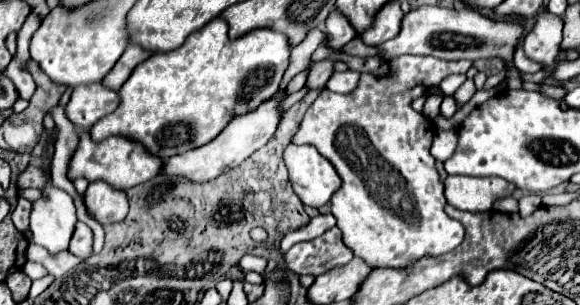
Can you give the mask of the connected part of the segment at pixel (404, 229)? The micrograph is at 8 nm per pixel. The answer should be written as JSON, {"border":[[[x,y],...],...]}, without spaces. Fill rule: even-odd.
{"border":[[[422,55],[396,57],[390,61],[390,77],[378,79],[374,75],[362,73],[358,87],[350,95],[322,91],[306,111],[300,129],[292,139],[296,145],[316,147],[322,157],[328,157],[328,161],[332,161],[342,179],[342,187],[330,199],[336,227],[342,231],[342,241],[352,249],[354,257],[360,257],[372,269],[406,269],[422,257],[438,257],[450,253],[464,239],[462,223],[450,219],[444,211],[444,185],[434,167],[434,157],[430,155],[436,127],[428,117],[416,113],[410,107],[410,101],[422,97],[428,87],[438,85],[444,77],[452,73],[466,73],[470,67],[472,61],[444,61]]]}

